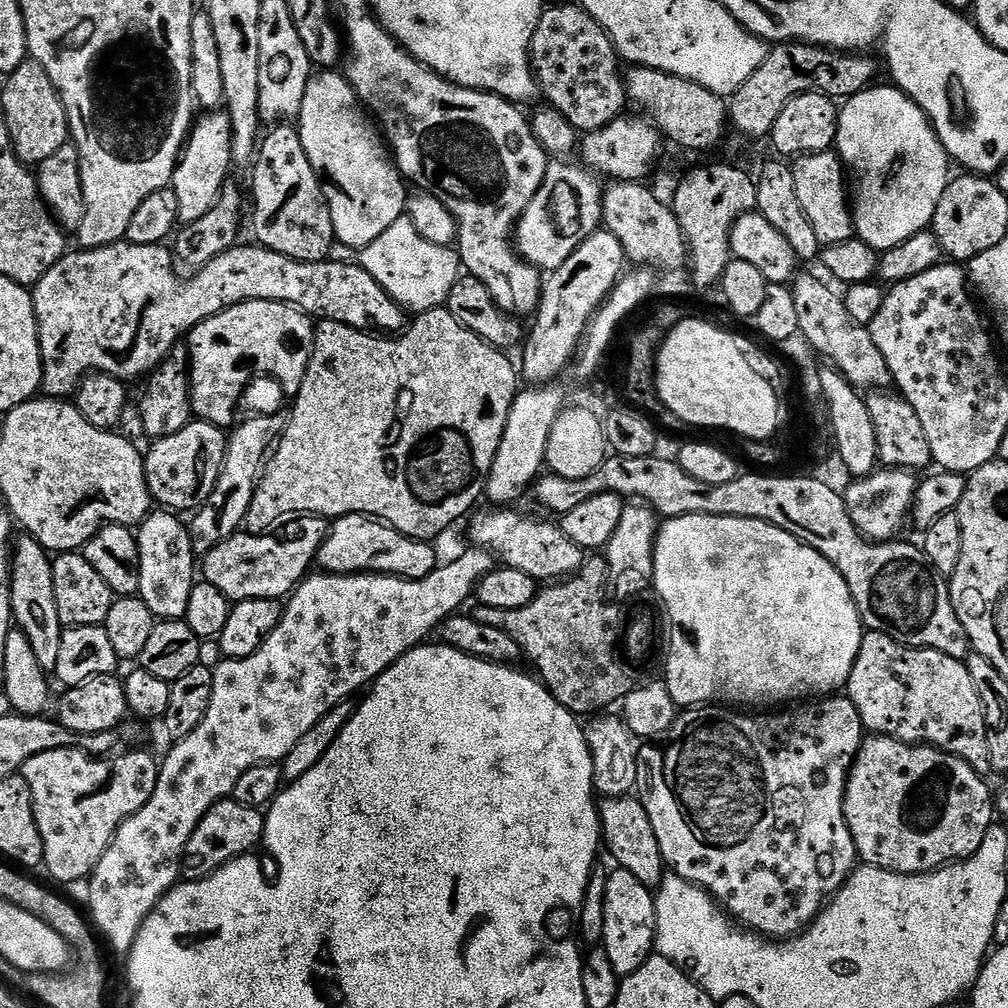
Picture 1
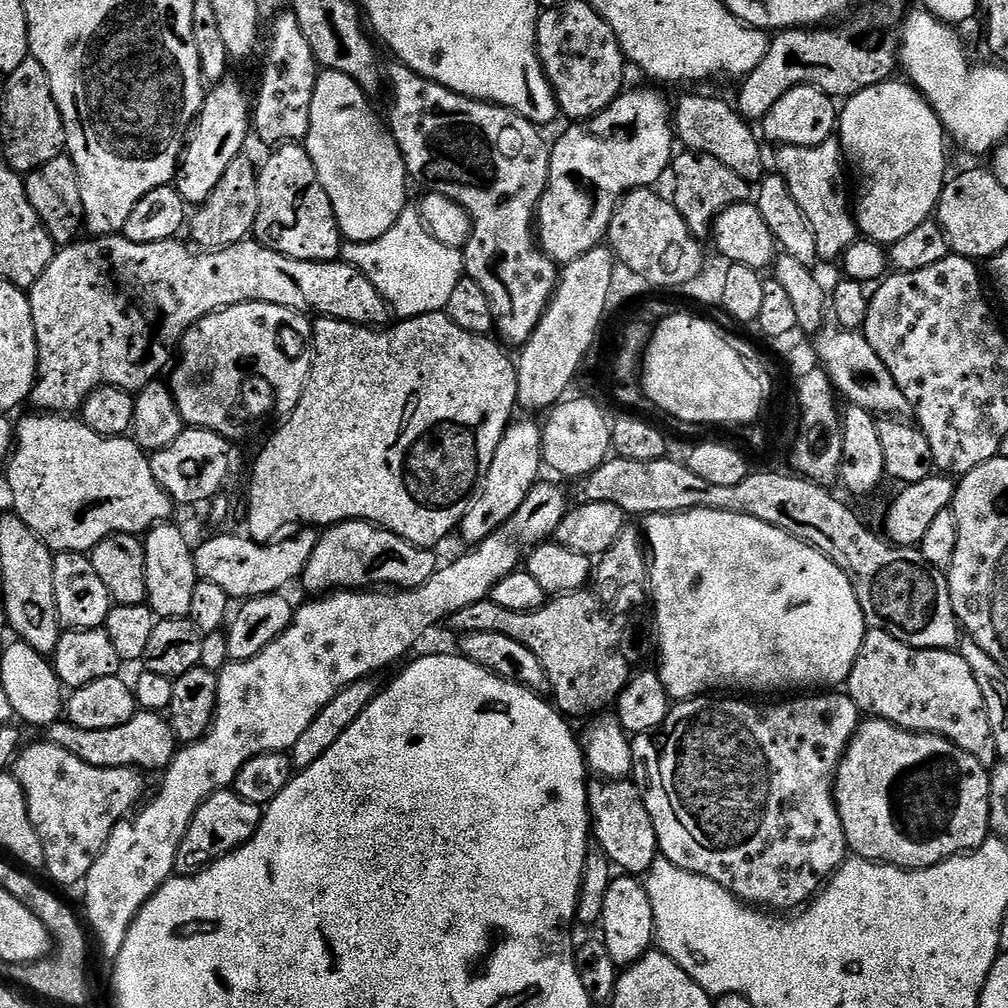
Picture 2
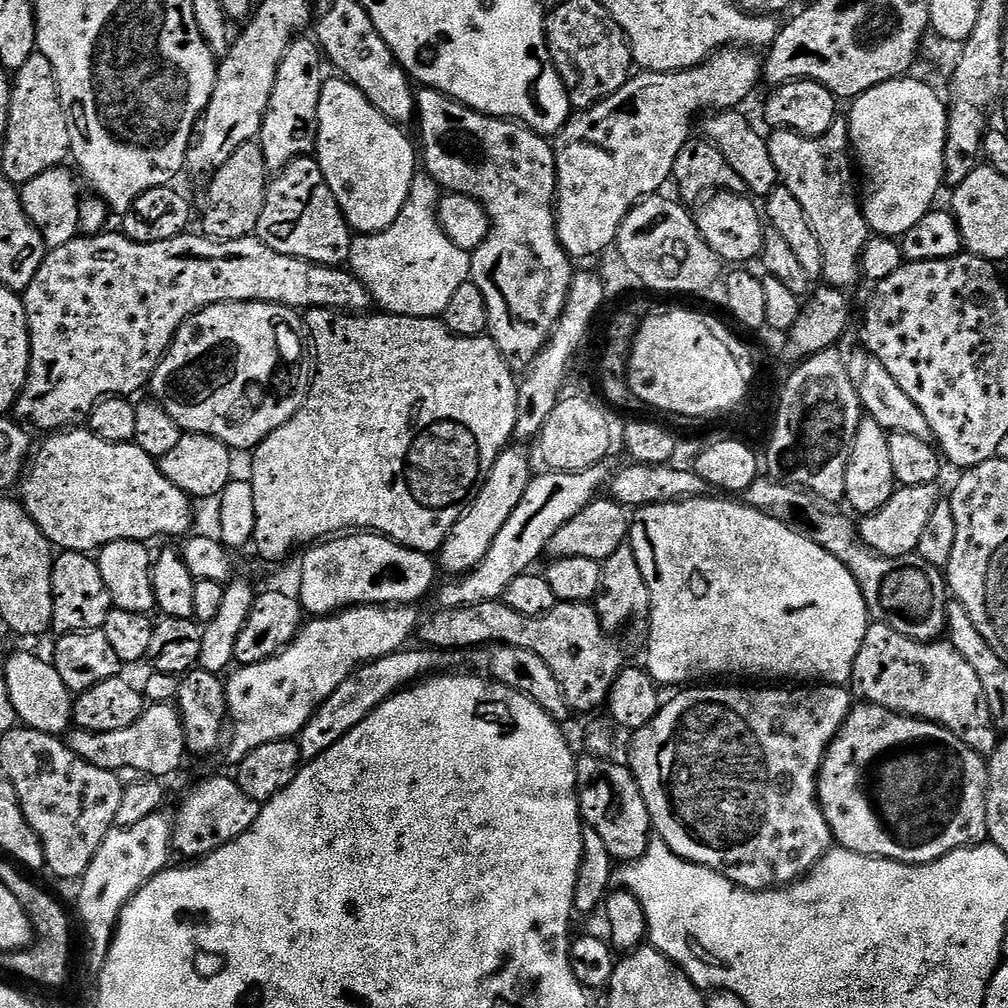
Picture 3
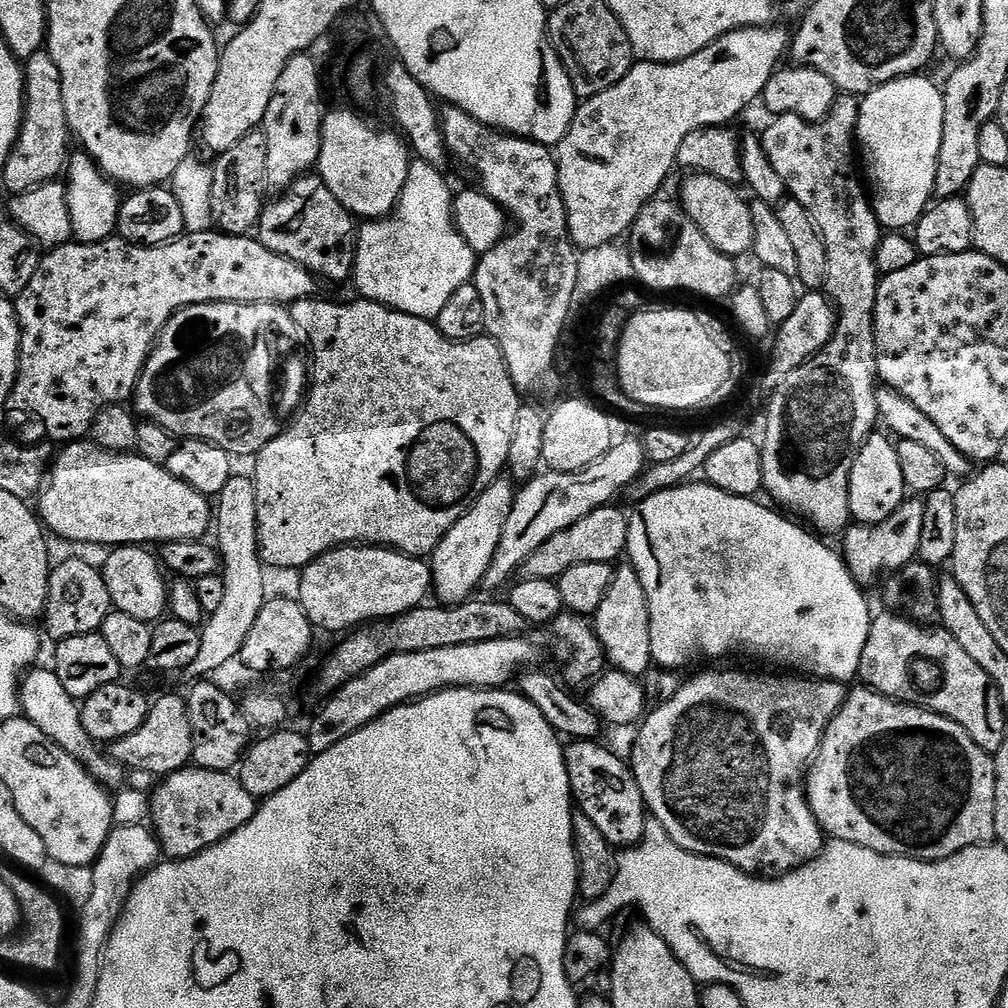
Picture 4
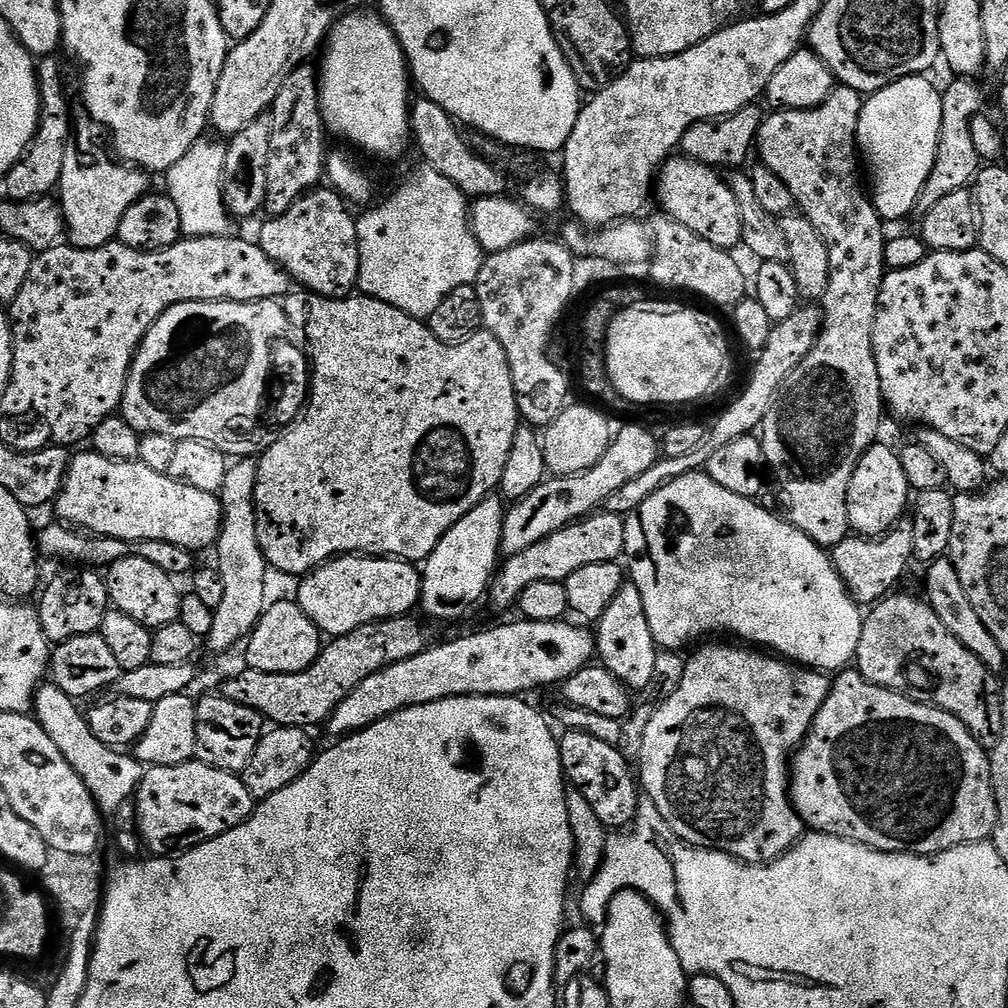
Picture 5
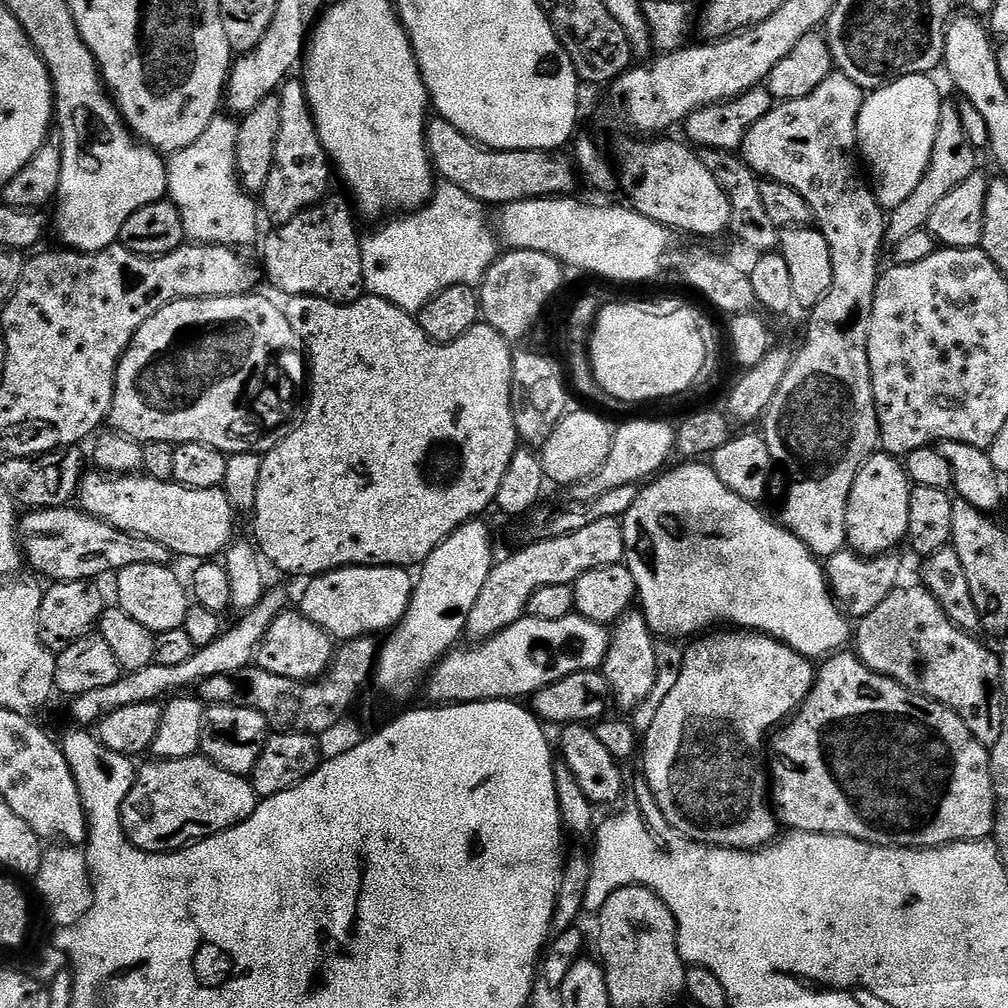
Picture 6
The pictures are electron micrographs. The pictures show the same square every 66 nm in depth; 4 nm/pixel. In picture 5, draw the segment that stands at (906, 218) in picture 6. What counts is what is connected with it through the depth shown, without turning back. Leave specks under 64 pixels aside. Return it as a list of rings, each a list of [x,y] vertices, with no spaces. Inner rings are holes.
[[[956,78],[953,84],[943,89],[942,102],[942,130],[940,131],[940,145],[938,154],[934,158],[934,170],[930,170],[930,178],[926,178],[926,186],[916,203],[916,212],[928,212],[942,198],[954,194],[954,190],[968,188],[976,179],[977,172],[982,167],[978,150],[974,150],[974,141],[970,135],[970,122],[985,111],[984,92],[976,85],[972,78]]]

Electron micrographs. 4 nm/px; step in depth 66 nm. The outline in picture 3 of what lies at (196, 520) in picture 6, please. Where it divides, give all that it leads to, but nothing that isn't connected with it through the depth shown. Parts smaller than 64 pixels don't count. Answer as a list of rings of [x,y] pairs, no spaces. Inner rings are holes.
[[[84,426],[49,435],[45,440],[48,441],[35,449],[27,465],[18,496],[38,530],[42,530],[42,534],[57,549],[92,554],[110,542],[152,542],[155,536],[184,538],[193,531],[193,501],[185,492],[178,490],[170,478],[161,474],[159,463],[146,454],[146,450],[134,443],[107,444]]]

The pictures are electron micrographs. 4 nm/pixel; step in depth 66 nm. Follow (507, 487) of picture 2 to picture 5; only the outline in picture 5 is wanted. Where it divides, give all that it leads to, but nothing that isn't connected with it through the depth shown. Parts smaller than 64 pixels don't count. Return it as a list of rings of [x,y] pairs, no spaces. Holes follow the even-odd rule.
[[[493,494],[483,500],[470,514],[466,514],[438,542],[428,559],[422,564],[422,579],[420,581],[420,604],[428,616],[436,620],[460,620],[480,599],[485,599],[490,585],[498,571],[498,561],[501,559],[500,543],[504,537],[504,514],[506,504],[499,495]]]

